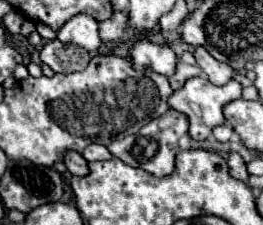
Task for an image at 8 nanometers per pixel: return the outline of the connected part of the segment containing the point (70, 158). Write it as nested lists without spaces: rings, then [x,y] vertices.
[[[68,151],[68,153],[64,155],[64,163],[66,163],[66,167],[68,167],[68,171],[70,171],[72,175],[86,175],[86,173],[88,173],[88,163],[86,163],[86,159],[84,159],[80,153],[76,153],[76,151]]]

